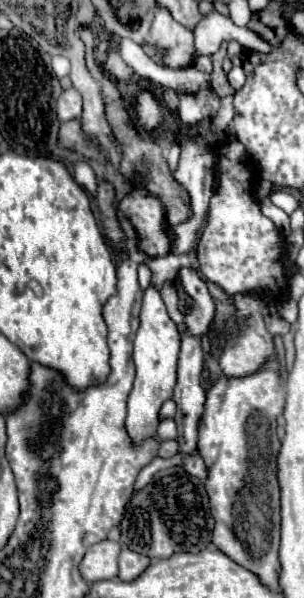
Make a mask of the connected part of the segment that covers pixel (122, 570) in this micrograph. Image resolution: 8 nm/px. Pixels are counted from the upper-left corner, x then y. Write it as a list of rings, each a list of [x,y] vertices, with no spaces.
[[[123,549],[119,555],[119,579],[133,581],[135,577],[139,577],[139,573],[143,573],[143,569],[147,569],[149,563],[149,557],[143,557],[131,549]]]

